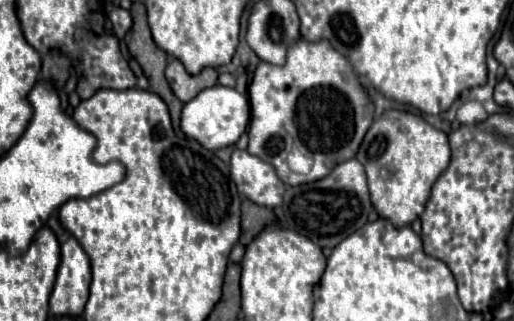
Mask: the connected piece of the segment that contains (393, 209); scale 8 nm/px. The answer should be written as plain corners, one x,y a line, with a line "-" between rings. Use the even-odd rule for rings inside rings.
389,109
373,121
357,159
367,171
371,201
379,217
389,219
395,227
405,227
423,213
433,183
449,165
451,149
447,135
429,125
421,115

